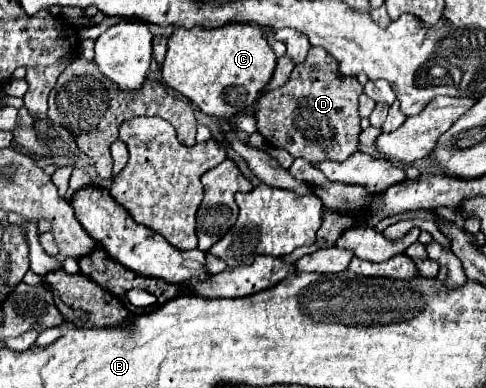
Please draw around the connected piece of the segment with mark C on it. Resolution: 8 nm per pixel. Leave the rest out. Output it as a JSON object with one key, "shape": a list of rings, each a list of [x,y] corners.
{"shape":[[[233,22],[221,28],[177,28],[169,36],[167,56],[161,64],[161,78],[167,86],[195,102],[203,114],[215,118],[231,118],[231,114],[249,108],[257,94],[265,90],[275,64],[277,58],[273,48],[267,44],[259,26]]]}

